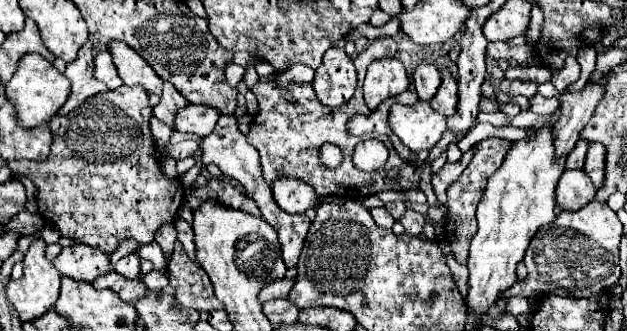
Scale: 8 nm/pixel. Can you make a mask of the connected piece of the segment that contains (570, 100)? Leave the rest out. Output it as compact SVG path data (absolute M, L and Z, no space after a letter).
M547 82L538 85L538 92L545 97L559 98L561 116L555 124L555 150L557 156L569 154L605 90L597 82L587 82L581 92L558 92L551 82Z

